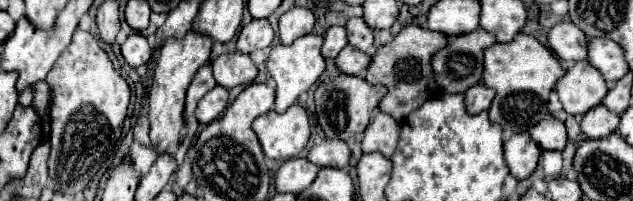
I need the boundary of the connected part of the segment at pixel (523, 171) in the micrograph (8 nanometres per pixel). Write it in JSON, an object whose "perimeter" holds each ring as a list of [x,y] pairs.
{"perimeter":[[[526,132],[514,134],[510,140],[504,142],[504,158],[510,168],[510,174],[516,180],[526,180],[536,170],[540,152],[542,150]]]}

